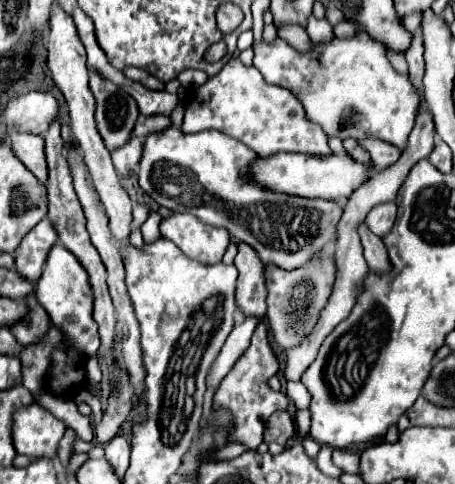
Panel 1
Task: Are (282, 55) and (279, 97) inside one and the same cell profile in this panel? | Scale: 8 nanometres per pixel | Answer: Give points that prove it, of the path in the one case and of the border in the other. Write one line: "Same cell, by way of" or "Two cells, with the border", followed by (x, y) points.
Two cells, with the border (253, 66), (260, 71), (262, 77), (270, 85), (285, 87), (291, 91), (291, 94), (296, 95), (301, 106), (304, 106), (305, 114), (311, 121)

